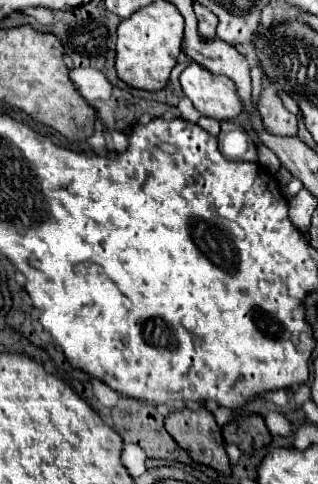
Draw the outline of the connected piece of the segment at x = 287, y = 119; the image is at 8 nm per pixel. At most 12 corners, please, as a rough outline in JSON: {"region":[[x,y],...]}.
{"region":[[272,84],[262,90],[258,112],[264,130],[296,136],[298,120]]}

